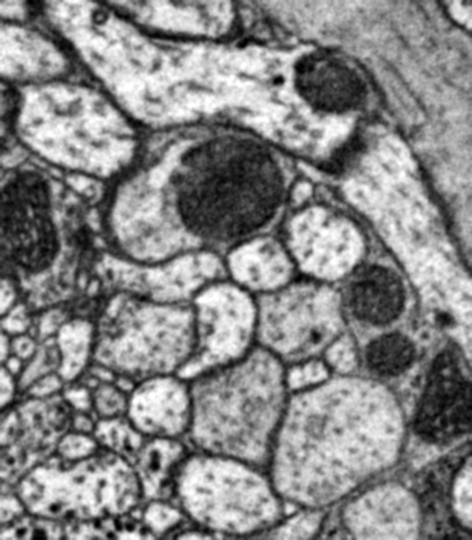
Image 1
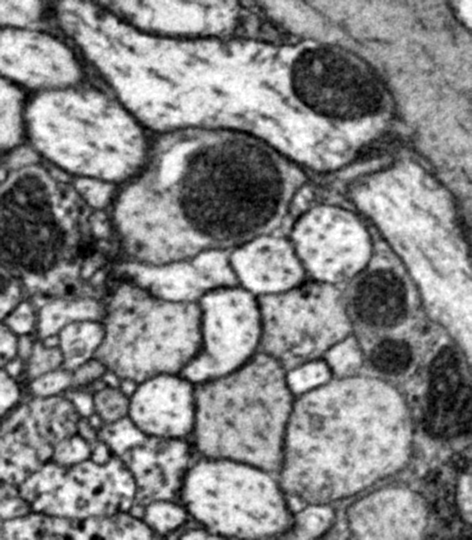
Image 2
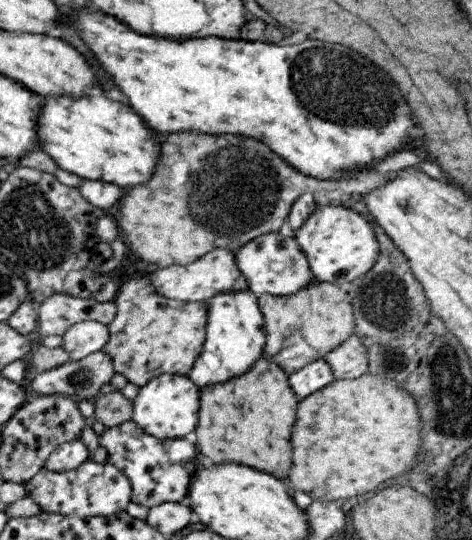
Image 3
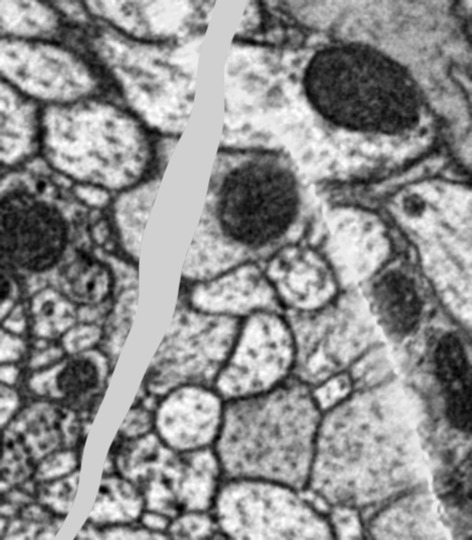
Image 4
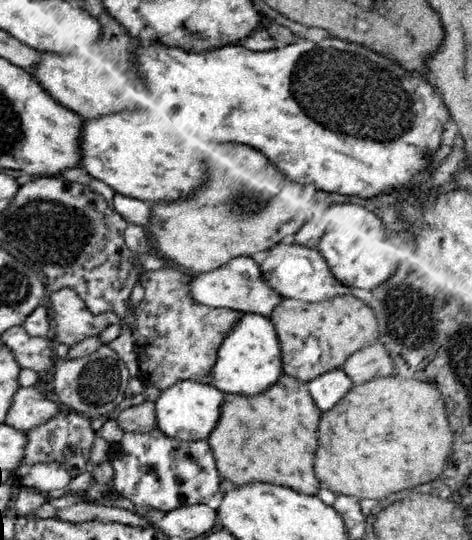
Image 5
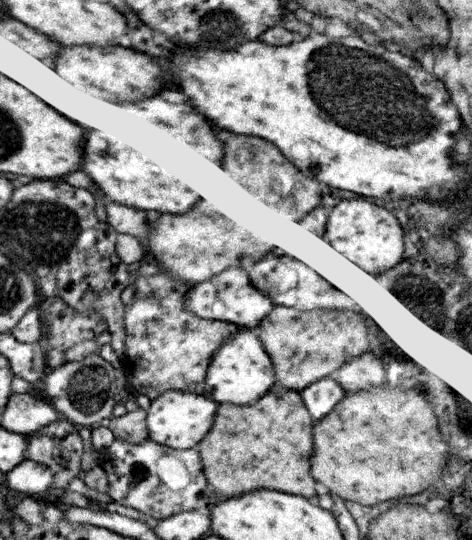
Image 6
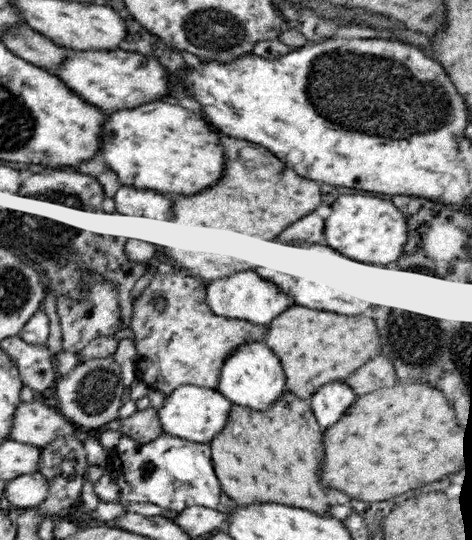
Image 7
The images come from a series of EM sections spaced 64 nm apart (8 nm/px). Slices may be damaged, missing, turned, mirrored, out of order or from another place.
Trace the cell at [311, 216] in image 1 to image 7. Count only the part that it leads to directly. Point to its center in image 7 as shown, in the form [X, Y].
[370, 231]

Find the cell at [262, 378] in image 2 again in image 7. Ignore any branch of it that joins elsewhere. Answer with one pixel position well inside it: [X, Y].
[275, 457]

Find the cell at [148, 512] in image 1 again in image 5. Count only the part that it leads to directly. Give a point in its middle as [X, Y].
[192, 521]

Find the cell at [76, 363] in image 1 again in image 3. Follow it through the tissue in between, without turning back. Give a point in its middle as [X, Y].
[82, 340]

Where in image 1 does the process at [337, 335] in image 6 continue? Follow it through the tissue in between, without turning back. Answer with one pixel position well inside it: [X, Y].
[298, 323]

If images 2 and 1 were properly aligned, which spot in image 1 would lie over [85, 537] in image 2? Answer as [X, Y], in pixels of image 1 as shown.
[85, 537]

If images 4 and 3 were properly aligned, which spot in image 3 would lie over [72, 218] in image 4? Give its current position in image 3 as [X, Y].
[83, 217]

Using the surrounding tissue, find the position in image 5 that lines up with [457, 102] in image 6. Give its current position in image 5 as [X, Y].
[450, 101]

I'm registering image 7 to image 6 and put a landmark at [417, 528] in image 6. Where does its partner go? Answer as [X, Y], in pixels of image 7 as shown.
[428, 515]

